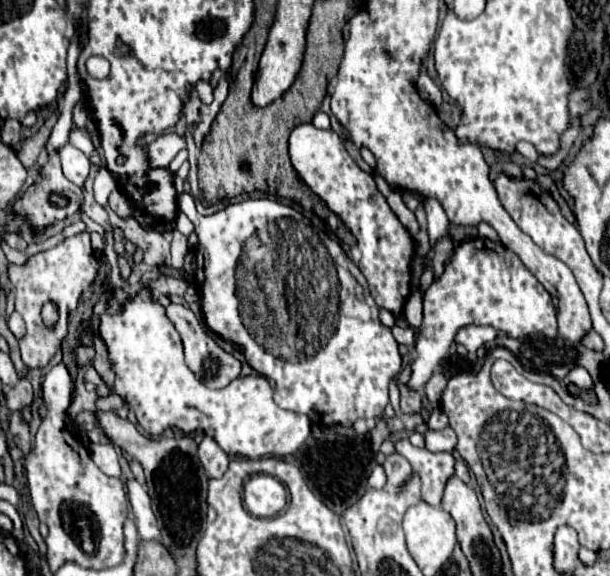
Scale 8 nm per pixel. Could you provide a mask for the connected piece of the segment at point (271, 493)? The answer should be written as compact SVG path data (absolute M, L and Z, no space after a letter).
M254 474L244 482L244 504L258 518L272 518L288 504L286 488L268 474Z

